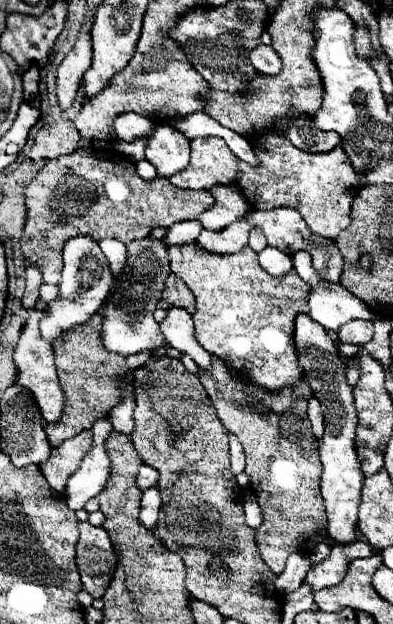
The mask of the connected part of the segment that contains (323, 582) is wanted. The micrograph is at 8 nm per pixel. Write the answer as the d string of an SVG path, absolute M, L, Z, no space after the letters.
M354 541L348 547L334 545L330 557L320 565L312 567L306 575L306 583L310 583L312 591L337 585L345 577L350 561L356 557L372 557L374 549L366 541Z

